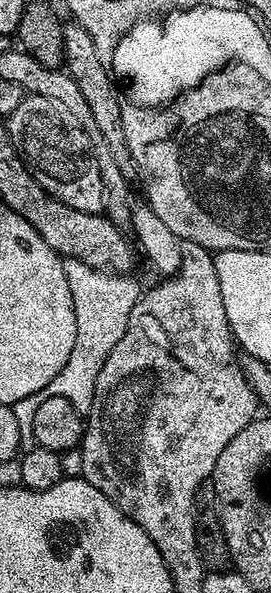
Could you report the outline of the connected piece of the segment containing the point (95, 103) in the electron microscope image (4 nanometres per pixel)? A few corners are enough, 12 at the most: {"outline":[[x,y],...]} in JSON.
{"outline":[[80,24],[63,29],[65,70],[128,182],[120,89]]}

